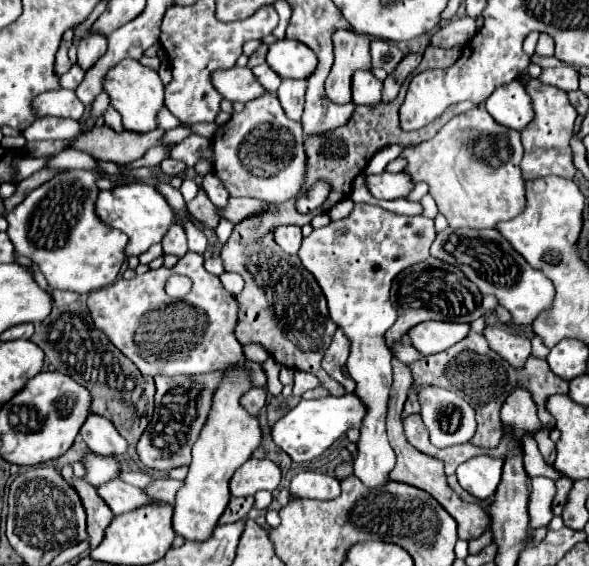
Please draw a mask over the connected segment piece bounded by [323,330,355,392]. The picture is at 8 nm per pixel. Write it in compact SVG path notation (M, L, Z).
M337 330L333 344L325 352L323 368L329 376L333 376L337 382L341 382L347 392L353 392L353 388L355 388L353 378L345 376L345 372L343 372L343 366L347 364L347 358L349 358L349 350L351 350L351 340L341 330Z

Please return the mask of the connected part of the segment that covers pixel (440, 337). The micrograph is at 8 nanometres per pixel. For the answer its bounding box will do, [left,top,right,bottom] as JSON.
[407,322,469,356]

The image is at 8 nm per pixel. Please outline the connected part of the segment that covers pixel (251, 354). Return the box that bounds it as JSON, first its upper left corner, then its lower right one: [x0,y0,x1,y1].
[244,344,269,364]

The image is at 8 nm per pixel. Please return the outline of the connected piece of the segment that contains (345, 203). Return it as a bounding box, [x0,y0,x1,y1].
[328,198,353,221]

